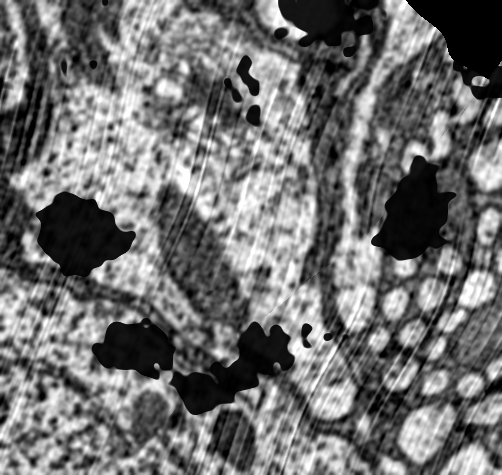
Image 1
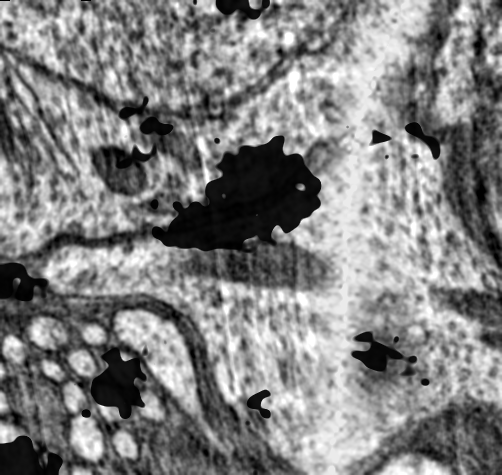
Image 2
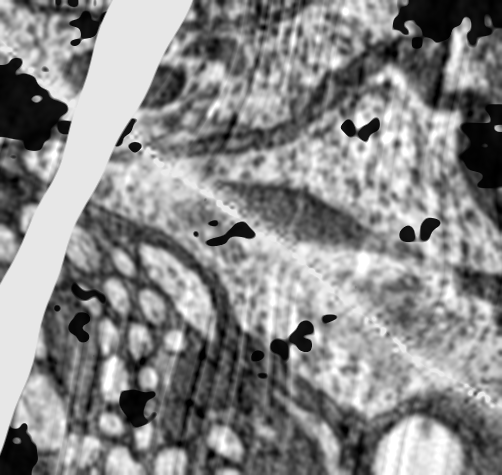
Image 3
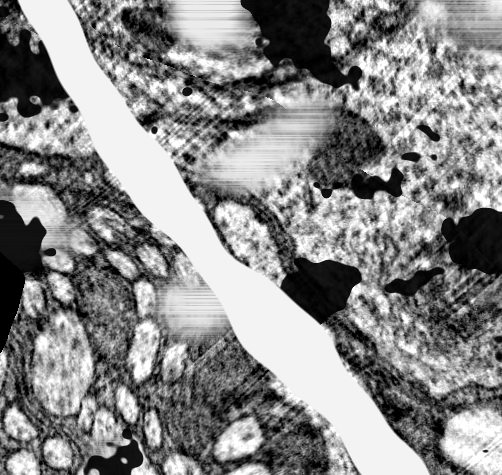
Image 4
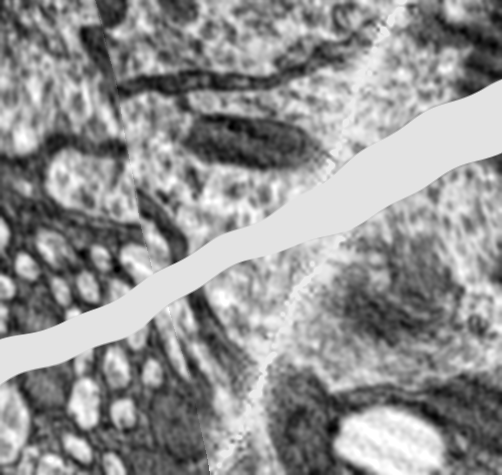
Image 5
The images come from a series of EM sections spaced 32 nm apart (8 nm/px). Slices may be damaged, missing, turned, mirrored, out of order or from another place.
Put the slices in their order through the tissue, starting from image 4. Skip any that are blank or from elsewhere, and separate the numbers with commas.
4, 5, 1, 2, 3

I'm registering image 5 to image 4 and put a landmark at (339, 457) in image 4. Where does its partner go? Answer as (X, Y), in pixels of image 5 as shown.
(264, 451)

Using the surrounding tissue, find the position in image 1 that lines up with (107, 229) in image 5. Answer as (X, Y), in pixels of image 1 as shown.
(348, 348)

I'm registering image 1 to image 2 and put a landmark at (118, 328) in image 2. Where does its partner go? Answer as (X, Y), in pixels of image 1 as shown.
(365, 323)

